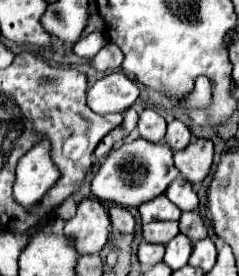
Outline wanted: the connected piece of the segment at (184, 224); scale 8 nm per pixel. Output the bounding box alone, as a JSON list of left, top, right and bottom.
[178,211,208,243]

